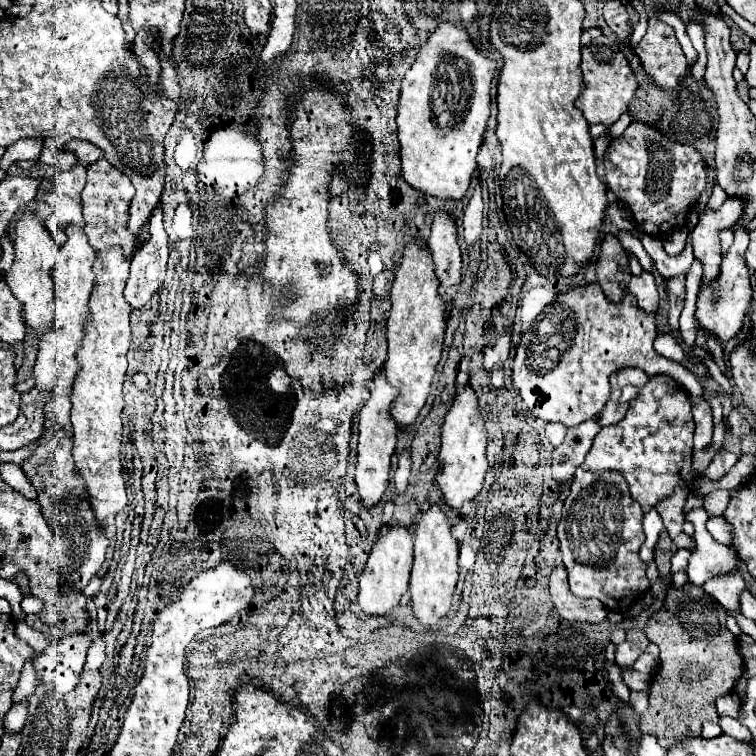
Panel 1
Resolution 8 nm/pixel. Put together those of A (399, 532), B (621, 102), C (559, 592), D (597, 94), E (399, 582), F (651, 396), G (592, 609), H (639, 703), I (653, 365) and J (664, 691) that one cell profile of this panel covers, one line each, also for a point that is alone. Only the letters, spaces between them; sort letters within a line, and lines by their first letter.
A E
B D
C G
F
H
I
J

